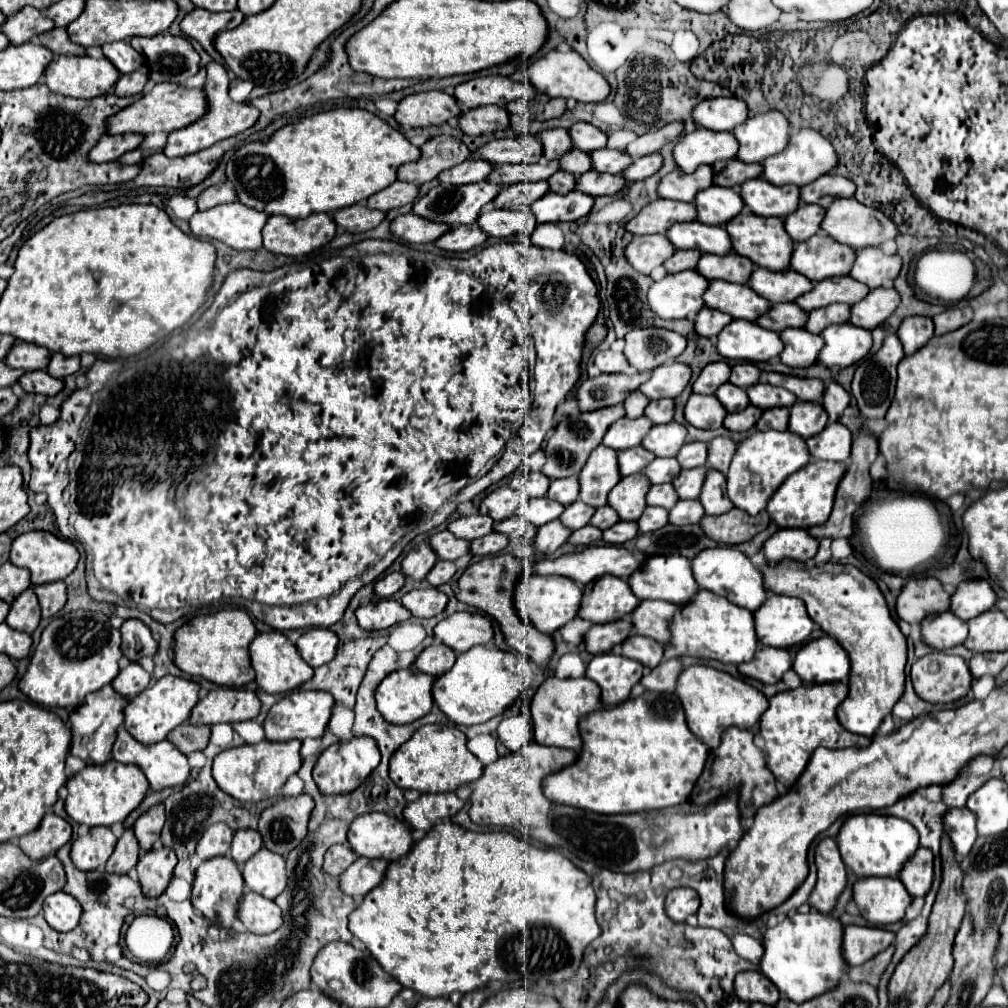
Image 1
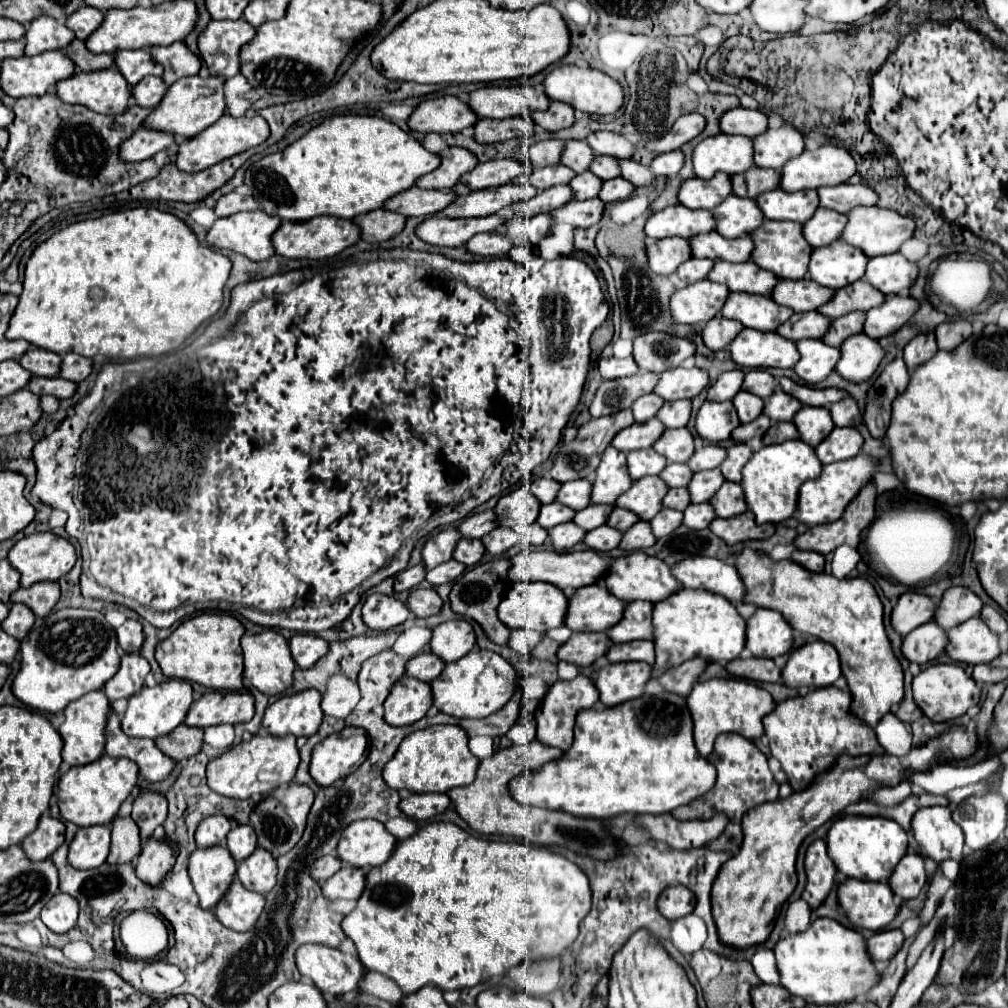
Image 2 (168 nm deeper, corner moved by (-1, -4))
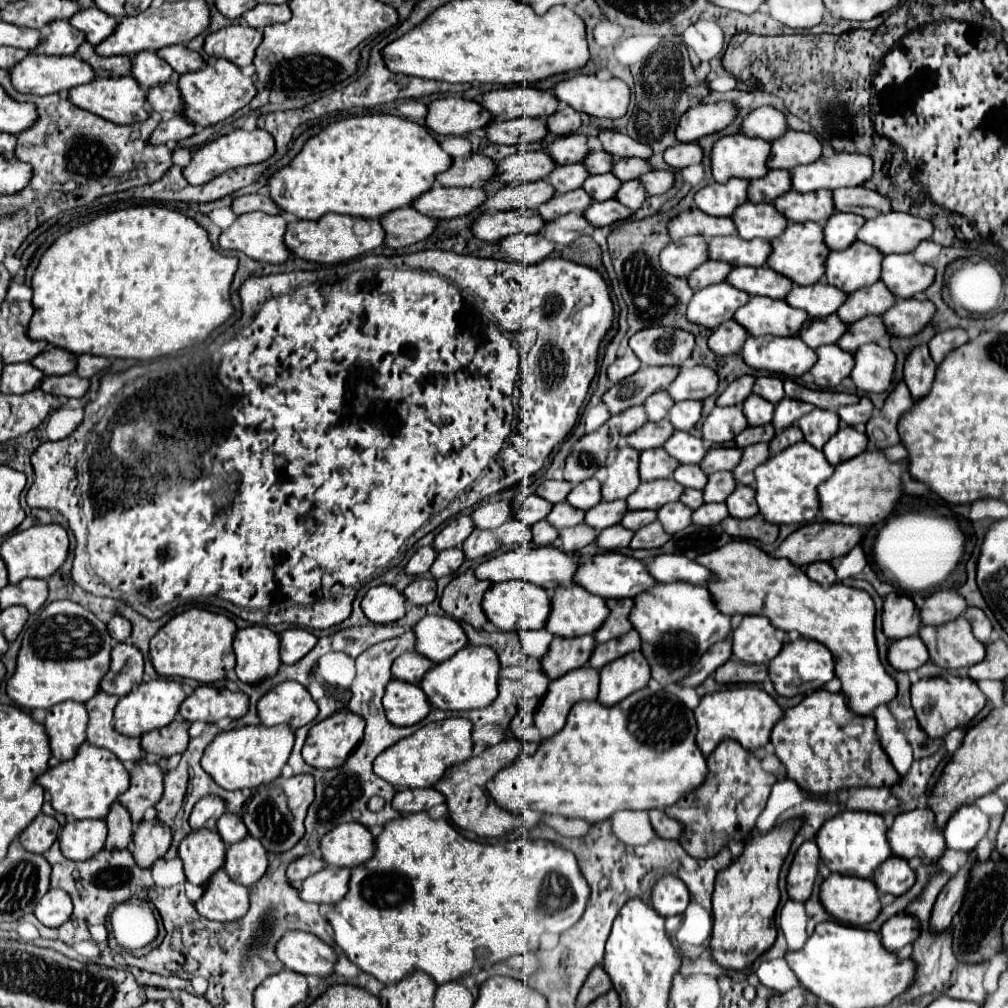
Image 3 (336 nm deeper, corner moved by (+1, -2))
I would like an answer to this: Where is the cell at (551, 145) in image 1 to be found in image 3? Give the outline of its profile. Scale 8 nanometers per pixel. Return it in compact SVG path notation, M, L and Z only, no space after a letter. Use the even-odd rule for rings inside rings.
M605 150L591 152L591 156L587 156L587 160L583 164L587 166L587 170L591 174L605 174L605 172L611 172L611 168L613 168L613 156L607 154Z

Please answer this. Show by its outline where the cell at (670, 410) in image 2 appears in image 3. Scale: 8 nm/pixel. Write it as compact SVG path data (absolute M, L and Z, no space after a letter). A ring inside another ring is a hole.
M685 400L685 402L677 402L675 408L671 408L669 412L669 420L675 426L675 430L691 430L703 412L703 402L697 400Z

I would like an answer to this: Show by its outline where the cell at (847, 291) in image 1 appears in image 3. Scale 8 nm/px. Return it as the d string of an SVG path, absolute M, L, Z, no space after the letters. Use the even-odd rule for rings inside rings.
M879 280L871 288L863 288L859 292L849 294L847 304L843 304L843 308L839 308L837 314L845 324L853 324L855 320L861 320L863 316L869 316L869 314L881 316L891 306L895 306L895 302L897 302L897 298Z

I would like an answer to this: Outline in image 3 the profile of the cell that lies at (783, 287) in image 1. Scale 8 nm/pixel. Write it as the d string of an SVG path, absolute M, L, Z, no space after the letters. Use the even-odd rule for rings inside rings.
M817 282L811 286L795 286L785 302L793 308L805 310L811 318L825 318L829 314L835 314L845 300L847 294L839 288L827 282Z

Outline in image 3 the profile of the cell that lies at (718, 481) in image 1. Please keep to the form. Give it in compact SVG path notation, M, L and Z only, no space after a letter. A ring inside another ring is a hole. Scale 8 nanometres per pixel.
M737 486L735 492L727 498L727 508L729 514L735 518L751 518L759 512L755 504L755 488L753 486Z

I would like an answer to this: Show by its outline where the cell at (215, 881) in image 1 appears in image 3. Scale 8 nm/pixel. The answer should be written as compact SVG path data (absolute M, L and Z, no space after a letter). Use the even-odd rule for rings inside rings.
M193 830L179 842L179 856L191 884L207 882L225 860L225 844L213 830Z

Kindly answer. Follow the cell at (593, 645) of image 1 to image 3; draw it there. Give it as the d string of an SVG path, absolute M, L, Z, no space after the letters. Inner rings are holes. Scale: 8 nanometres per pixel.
M593 636L553 638L547 654L541 658L541 668L549 680L555 680L569 670L585 666L595 648Z

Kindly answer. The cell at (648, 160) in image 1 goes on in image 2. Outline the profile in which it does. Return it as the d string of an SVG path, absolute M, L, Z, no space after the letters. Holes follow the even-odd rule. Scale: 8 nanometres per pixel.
M675 150L675 152L665 152L665 154L659 154L653 162L651 162L651 172L653 176L667 176L667 178L673 178L677 176L677 172L681 170L683 166L683 154L681 150Z

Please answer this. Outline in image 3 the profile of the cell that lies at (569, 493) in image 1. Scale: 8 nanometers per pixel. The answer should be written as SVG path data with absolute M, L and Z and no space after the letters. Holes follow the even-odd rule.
M589 478L587 482L575 484L571 494L567 496L567 502L579 510L593 508L601 502L601 482L597 478Z

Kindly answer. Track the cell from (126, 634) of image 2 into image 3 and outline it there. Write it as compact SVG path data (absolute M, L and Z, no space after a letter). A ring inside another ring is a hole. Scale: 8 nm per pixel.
M113 614L111 620L107 622L107 628L109 628L109 634L117 640L117 642L127 642L129 636L131 636L131 624L129 620L125 620L123 616L119 614Z

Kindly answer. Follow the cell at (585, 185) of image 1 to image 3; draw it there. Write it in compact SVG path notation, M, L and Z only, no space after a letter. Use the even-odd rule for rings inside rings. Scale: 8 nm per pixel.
M639 180L623 182L623 188L619 188L619 196L617 196L617 200L631 210L639 210L645 198L647 198L647 192Z

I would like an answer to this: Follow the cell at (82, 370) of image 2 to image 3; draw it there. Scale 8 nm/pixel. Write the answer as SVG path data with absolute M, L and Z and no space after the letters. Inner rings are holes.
M87 354L87 356L79 356L75 374L83 376L83 378L91 378L93 374L97 374L97 372L101 372L101 370L107 370L109 366L111 366L111 360L101 358L101 356L91 356L91 354Z

